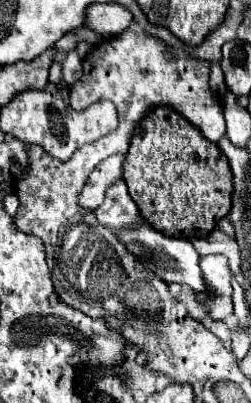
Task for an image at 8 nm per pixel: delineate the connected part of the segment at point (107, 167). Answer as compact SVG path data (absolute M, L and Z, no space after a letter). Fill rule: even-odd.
M113 155L113 157L107 157L105 161L101 161L89 175L87 185L83 187L83 191L79 195L79 205L87 207L87 209L101 207L105 201L107 189L123 177L123 161L125 161L125 155Z

